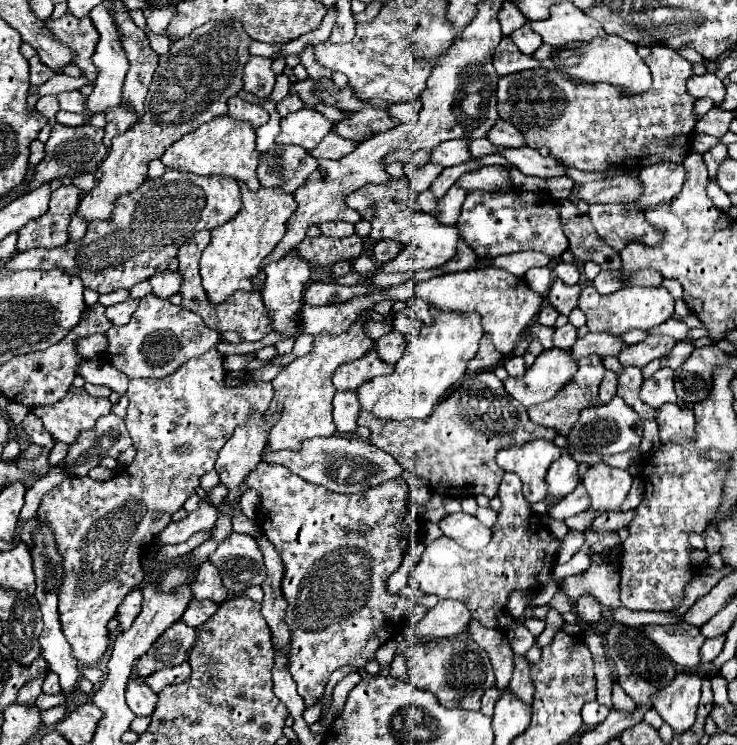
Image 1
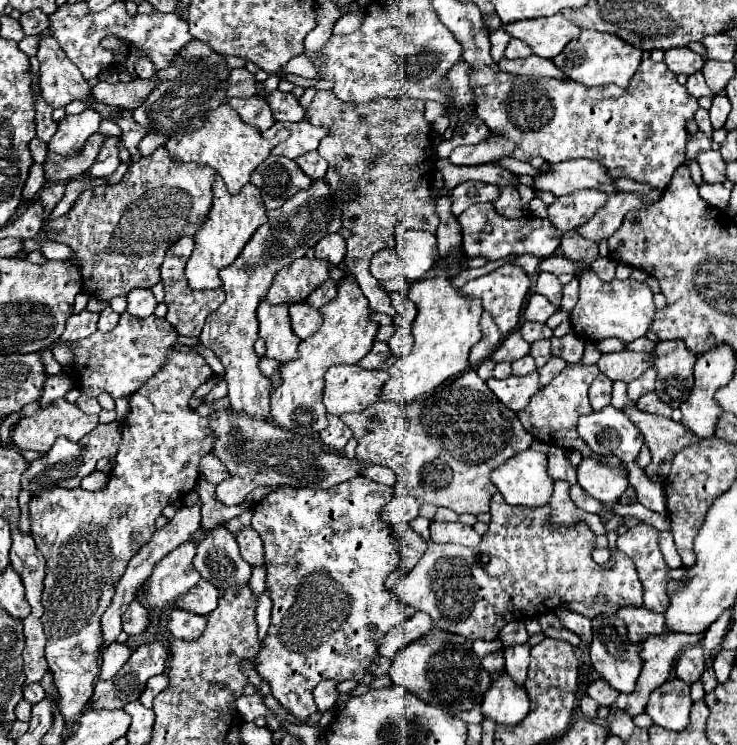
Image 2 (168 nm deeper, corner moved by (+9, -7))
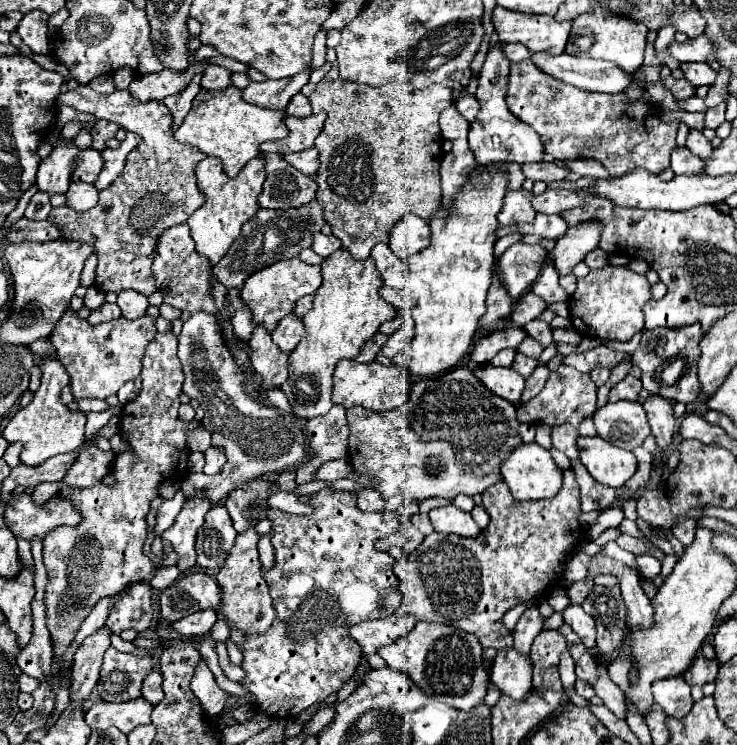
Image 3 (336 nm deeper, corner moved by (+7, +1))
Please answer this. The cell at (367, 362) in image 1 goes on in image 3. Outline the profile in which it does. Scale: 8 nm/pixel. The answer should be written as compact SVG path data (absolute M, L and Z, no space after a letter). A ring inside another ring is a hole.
M341 360L333 372L333 404L351 408L361 404L369 410L393 410L401 406L409 396L409 380L397 366L381 366L377 362L361 364L357 360Z

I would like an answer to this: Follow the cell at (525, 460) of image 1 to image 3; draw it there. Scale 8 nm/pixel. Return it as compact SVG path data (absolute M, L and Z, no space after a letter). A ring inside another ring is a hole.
M537 442L533 444L521 444L517 450L511 452L511 456L503 462L501 466L501 476L503 482L509 486L511 494L515 500L541 500L541 498L551 498L557 494L561 488L561 470L553 462L549 450L539 446Z

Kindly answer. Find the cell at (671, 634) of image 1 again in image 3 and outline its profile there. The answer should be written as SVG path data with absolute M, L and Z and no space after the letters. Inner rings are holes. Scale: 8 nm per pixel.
M699 654L699 656L691 662L689 670L683 672L683 678L685 678L685 682L687 682L689 686L695 686L695 684L703 686L705 682L715 680L717 668L719 668L719 666L717 666L715 660L707 660L707 658L703 658L703 656Z

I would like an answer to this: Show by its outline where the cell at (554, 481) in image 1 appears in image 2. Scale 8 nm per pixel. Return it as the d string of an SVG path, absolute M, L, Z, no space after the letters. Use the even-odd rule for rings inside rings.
M559 446L549 448L549 474L553 480L567 480L569 484L577 482L577 474L573 464L567 458L567 452L561 450Z

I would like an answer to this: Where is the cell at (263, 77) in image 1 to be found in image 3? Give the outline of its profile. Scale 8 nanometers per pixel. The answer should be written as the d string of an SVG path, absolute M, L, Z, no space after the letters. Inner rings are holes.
M213 64L203 72L201 86L205 90L225 90L227 86L231 86L231 72L223 66Z

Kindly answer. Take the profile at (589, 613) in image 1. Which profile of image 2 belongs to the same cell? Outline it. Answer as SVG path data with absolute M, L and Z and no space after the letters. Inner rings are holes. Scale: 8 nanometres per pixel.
M565 606L557 610L557 618L561 620L561 624L567 626L567 630L573 630L573 632L581 638L583 644L589 644L589 642L591 642L593 632L591 632L591 620L589 620L589 618L581 616L581 614L577 614L577 612L571 612L571 610L567 610Z

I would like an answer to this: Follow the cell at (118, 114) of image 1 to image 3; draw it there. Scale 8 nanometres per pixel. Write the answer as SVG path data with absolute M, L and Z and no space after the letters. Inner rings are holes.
M87 148L79 154L79 164L75 168L75 174L71 176L73 182L95 182L99 172L103 170L103 156L99 150Z

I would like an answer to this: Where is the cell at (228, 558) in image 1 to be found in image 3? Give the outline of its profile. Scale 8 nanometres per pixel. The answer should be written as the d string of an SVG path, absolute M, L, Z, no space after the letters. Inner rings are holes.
M213 506L197 534L197 564L207 572L217 572L235 546L235 538L237 534L225 506Z

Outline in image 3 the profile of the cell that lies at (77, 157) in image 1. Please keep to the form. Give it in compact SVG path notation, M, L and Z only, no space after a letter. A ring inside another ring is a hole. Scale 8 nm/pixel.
M97 120L93 126L93 148L95 150L103 150L107 148L107 140L115 138L115 132L119 130L119 126L115 122L107 122L107 120Z

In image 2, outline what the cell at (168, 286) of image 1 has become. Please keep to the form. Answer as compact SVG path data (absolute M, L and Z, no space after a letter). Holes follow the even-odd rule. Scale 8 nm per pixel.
M137 288L127 294L127 310L125 312L135 314L137 318L145 318L145 316L153 314L155 306L157 306L157 302L153 298L153 292L147 288Z

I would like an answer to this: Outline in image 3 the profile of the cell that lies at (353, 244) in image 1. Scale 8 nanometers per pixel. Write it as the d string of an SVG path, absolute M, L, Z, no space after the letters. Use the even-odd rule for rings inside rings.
M291 258L291 260L275 262L267 268L259 270L251 278L247 278L241 296L251 306L253 322L255 324L265 324L265 328L269 332L273 332L277 322L285 314L293 312L295 302L305 294L315 294L319 284L321 284L321 266L311 266L311 264L305 264L301 258Z

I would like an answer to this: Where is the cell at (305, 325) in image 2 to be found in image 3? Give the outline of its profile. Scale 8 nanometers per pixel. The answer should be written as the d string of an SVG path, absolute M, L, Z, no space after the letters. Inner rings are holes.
M295 312L287 314L279 324L277 328L273 330L273 342L283 350L283 352L291 352L293 346L297 346L305 336L307 336L307 330L305 330L305 324L303 324L303 318L299 318Z

